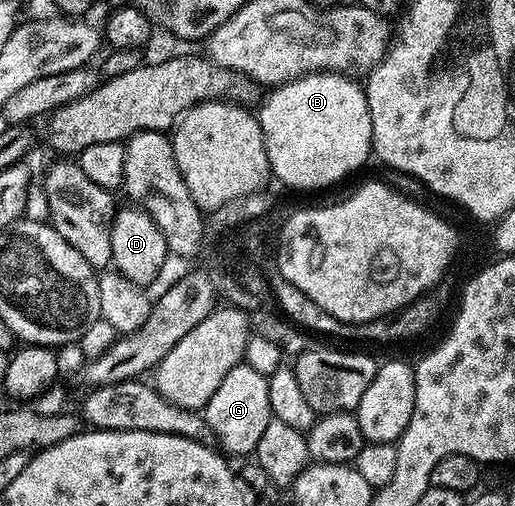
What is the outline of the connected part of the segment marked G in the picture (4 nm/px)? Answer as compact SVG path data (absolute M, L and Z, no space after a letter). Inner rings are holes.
M246 364L230 368L230 372L226 372L226 380L218 384L217 391L214 392L214 396L210 396L202 413L210 424L213 439L217 443L220 441L219 449L225 455L255 455L258 440L262 440L262 432L266 432L266 424L273 420L267 377L262 372L254 372L254 368Z

